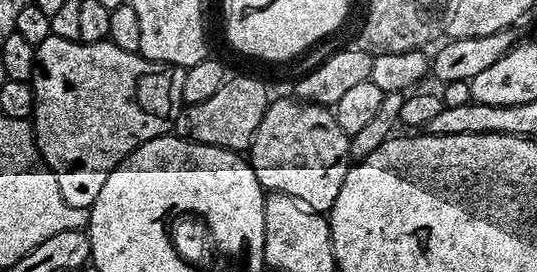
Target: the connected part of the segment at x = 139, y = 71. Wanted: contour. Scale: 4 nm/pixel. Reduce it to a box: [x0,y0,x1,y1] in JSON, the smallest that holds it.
[31,34,186,210]

